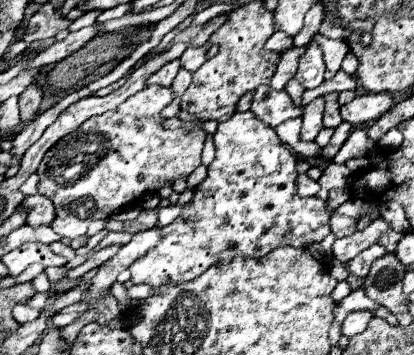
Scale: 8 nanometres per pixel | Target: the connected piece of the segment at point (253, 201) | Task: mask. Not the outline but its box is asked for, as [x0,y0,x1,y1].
[130,112,330,288]

